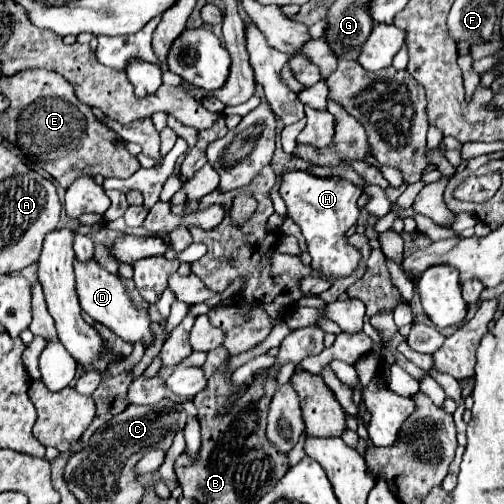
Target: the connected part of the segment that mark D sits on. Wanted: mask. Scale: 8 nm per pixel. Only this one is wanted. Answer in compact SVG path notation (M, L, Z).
M75 258L75 276L77 276L77 294L79 294L79 304L81 308L97 322L105 324L107 328L111 328L117 336L121 336L127 342L137 342L143 340L145 346L151 344L153 334L149 330L149 318L147 312L137 312L125 292L125 286L121 284L119 276L109 274L101 264L97 264L97 260L89 260L89 264L81 264Z

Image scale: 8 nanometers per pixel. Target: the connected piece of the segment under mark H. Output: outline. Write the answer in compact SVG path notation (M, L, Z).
M291 170L281 176L279 194L287 204L289 218L301 228L307 252L311 254L311 268L329 280L351 276L361 262L361 252L349 244L347 230L359 218L357 200L363 194L363 188L339 176L319 178L303 170Z

